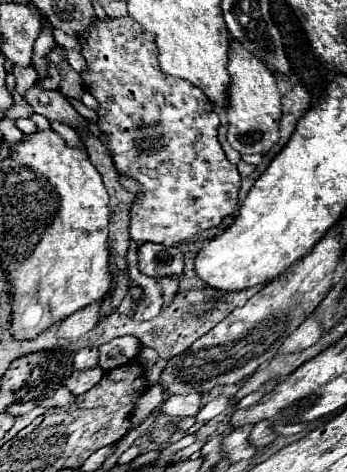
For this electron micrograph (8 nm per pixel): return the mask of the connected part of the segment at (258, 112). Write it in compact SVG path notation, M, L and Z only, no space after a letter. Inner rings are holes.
M231 38L229 44L229 62L227 72L231 82L227 86L227 116L229 116L229 144L241 154L265 154L279 140L279 118L281 118L281 92L277 88L275 76L267 70L267 66L249 50L245 50L239 40Z

